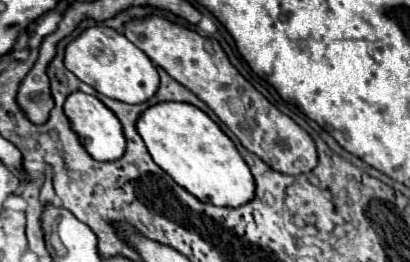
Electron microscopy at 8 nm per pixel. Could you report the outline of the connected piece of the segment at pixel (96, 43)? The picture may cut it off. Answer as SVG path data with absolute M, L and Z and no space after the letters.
M103 25L87 27L77 39L73 39L65 47L63 63L75 77L91 85L95 91L123 103L143 103L159 87L159 75L151 59L125 35Z

